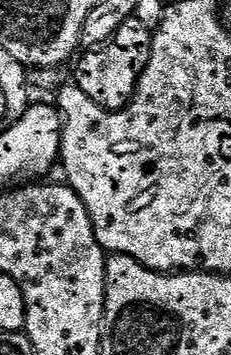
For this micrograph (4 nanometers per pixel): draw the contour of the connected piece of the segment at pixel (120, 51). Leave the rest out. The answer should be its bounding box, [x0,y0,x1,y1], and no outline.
[75,18,154,112]

